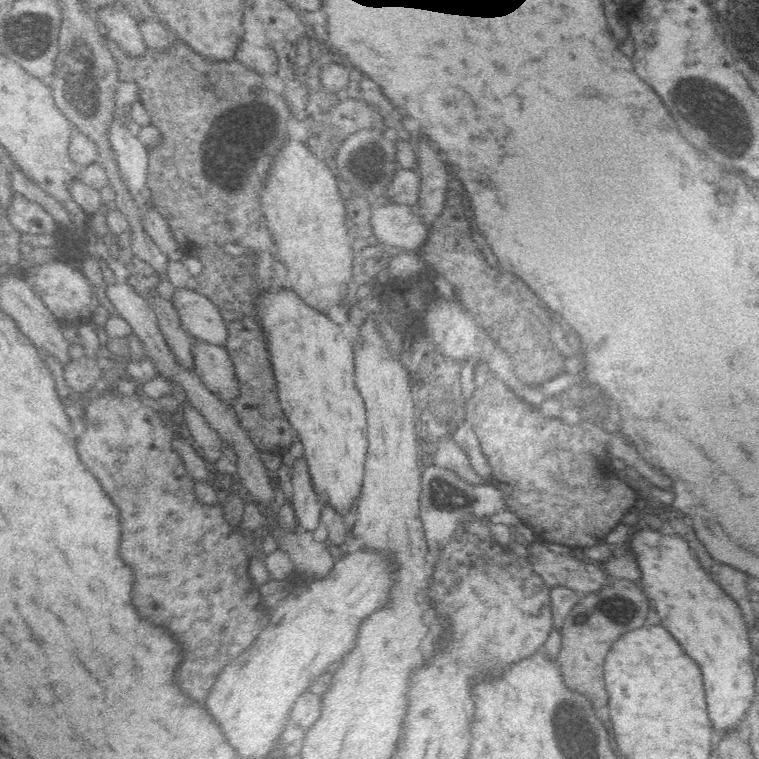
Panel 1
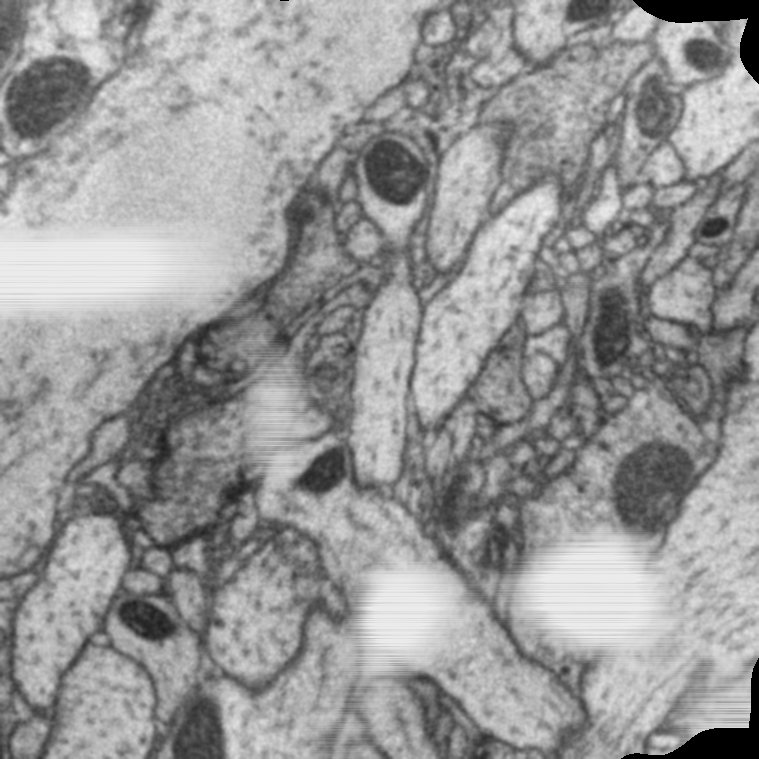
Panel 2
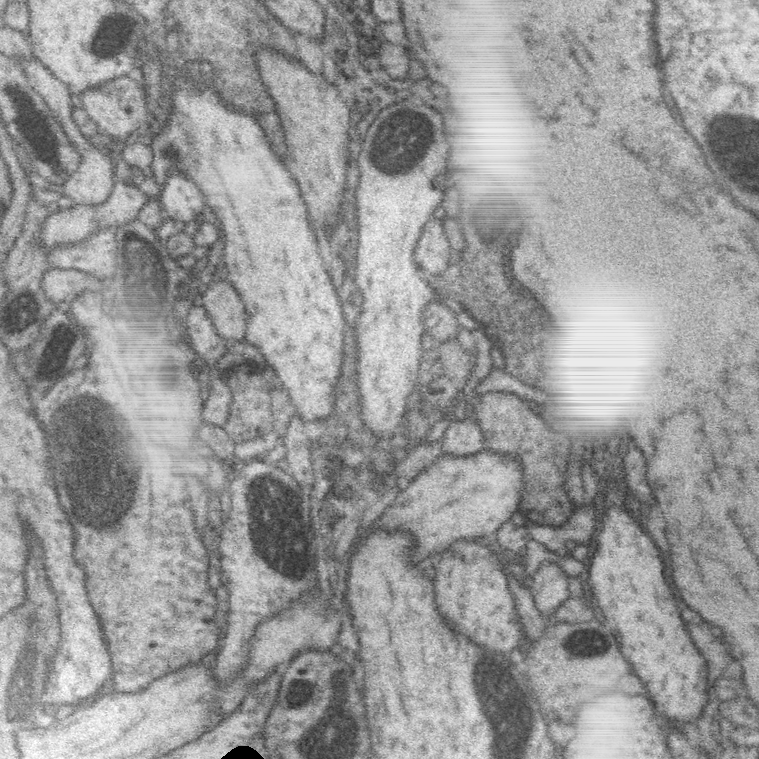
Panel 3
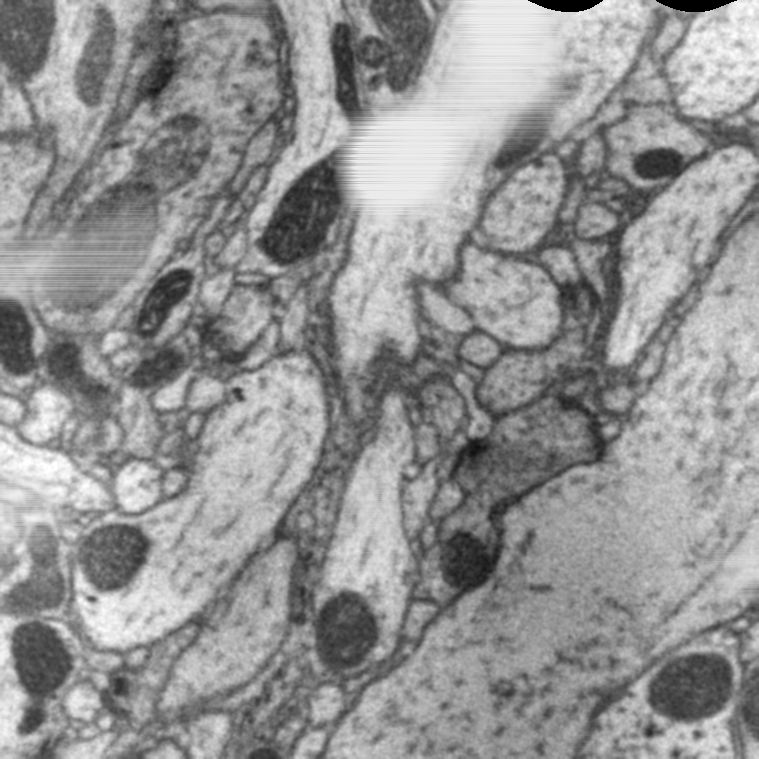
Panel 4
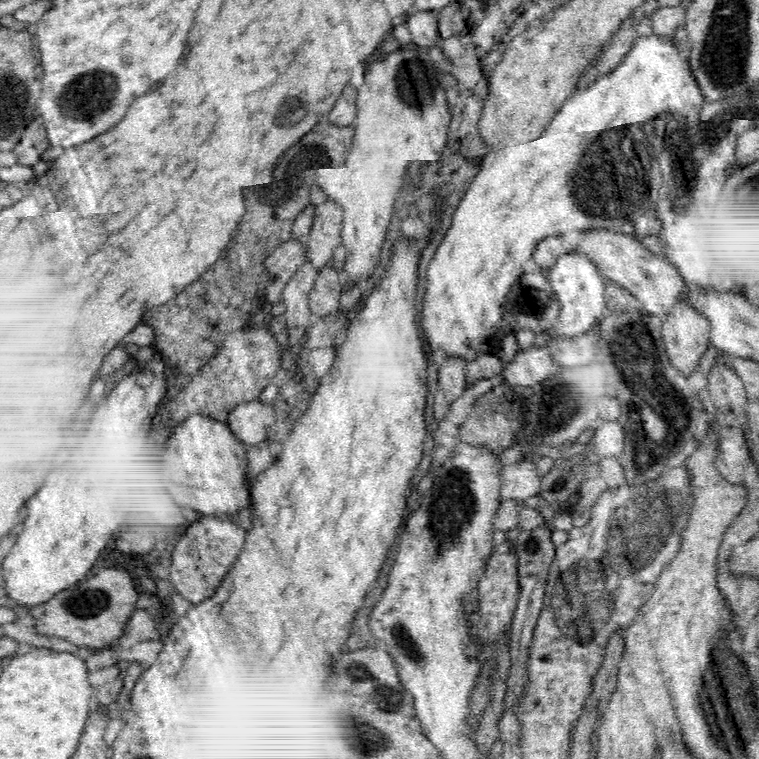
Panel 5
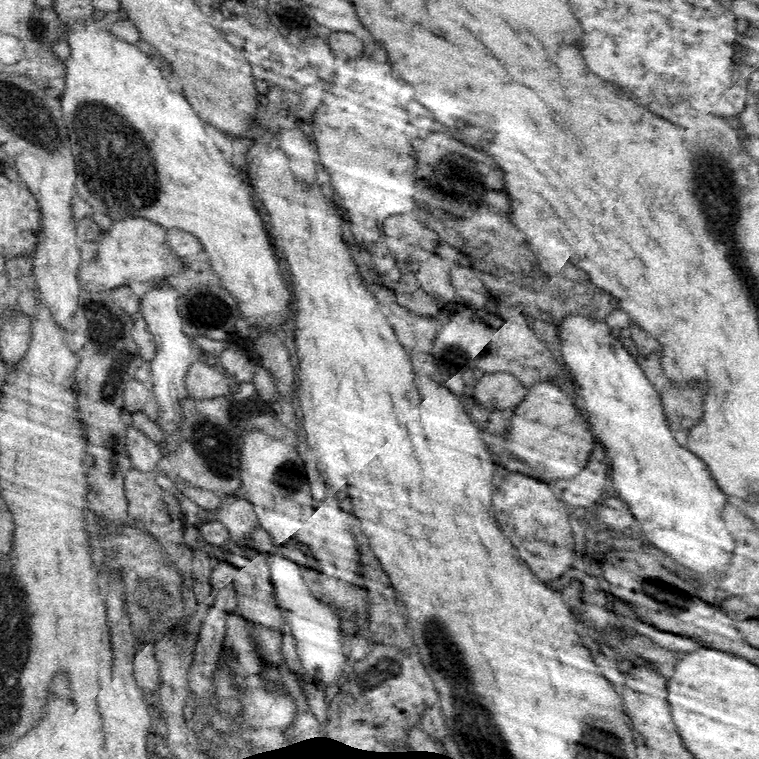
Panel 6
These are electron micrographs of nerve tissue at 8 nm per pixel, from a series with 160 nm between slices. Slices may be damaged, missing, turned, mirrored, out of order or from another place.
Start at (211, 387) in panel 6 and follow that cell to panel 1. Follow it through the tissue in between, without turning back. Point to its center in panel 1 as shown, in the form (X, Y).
(202, 319)

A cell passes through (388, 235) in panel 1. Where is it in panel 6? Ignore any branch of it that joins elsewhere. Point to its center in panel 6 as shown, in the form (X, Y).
(412, 243)

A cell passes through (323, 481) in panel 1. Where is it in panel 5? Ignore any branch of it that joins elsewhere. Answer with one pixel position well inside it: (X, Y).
(585, 156)

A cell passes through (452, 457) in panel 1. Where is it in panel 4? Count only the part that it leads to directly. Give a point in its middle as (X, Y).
(481, 349)

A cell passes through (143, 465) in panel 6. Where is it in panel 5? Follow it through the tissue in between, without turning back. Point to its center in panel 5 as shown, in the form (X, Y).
(608, 442)

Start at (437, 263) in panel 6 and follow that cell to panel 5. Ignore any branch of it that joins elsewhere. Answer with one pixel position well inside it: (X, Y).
(295, 292)

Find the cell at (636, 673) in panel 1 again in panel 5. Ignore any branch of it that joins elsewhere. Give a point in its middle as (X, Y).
(28, 726)

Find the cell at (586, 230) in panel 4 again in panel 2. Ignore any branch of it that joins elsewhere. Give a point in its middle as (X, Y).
(189, 593)

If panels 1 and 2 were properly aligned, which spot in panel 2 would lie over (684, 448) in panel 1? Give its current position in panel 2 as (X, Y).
(56, 445)

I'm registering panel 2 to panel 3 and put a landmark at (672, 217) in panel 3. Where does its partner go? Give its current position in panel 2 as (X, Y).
(121, 168)

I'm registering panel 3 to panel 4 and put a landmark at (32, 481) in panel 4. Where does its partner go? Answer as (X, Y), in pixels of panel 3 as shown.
(89, 211)

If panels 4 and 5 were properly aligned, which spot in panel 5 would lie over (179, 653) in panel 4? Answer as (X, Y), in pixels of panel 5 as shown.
(579, 80)

